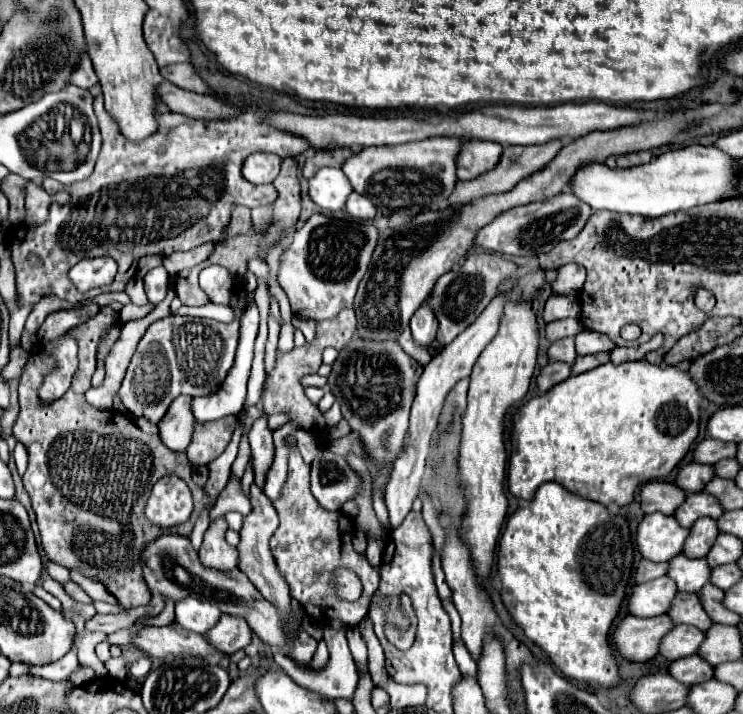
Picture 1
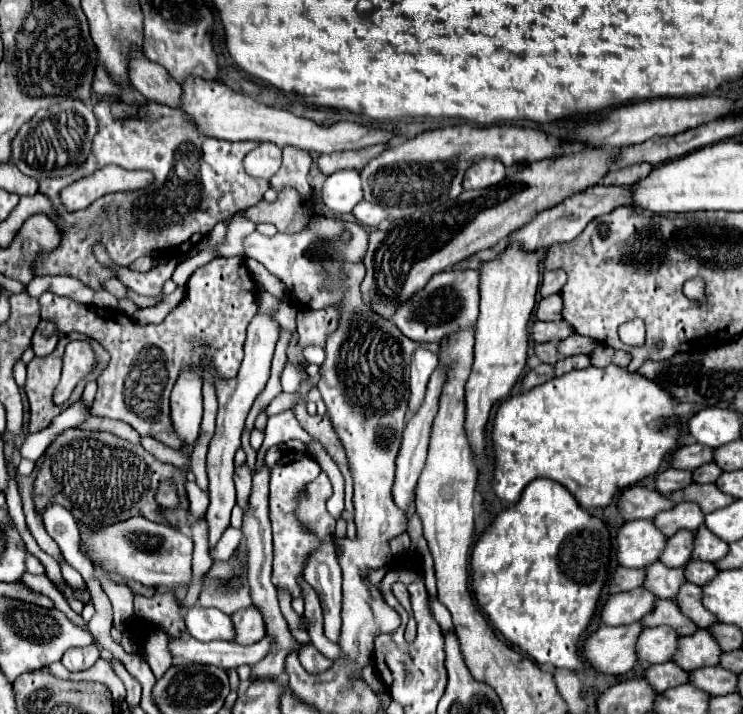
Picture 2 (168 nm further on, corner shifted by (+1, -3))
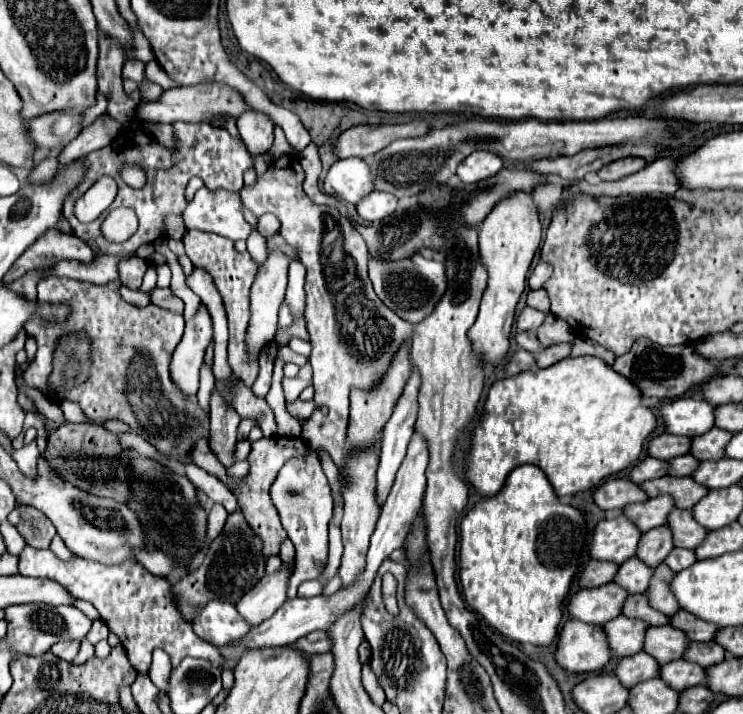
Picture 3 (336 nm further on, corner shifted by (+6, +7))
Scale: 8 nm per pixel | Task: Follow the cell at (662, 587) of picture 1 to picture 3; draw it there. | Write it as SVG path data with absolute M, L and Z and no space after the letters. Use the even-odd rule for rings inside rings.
M605 583L595 589L579 589L567 605L567 611L571 619L591 623L591 625L603 625L611 621L613 617L621 615L623 601L629 593L621 589L615 583Z

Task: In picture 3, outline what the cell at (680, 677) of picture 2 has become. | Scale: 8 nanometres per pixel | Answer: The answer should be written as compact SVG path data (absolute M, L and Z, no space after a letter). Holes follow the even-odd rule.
M643 651L643 653L631 655L631 657L623 657L615 667L615 675L629 689L641 681L659 677L659 665L651 655L647 655Z

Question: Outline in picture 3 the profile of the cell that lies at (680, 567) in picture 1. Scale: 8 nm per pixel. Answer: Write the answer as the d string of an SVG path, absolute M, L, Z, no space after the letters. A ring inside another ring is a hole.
M631 557L629 561L621 563L621 569L617 569L617 575L613 577L613 583L621 585L629 593L645 593L653 569L647 567L637 557Z

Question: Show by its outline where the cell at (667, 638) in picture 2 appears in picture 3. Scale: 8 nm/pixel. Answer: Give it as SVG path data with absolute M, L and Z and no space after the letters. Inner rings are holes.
M621 615L613 621L607 621L603 629L609 641L609 649L615 657L635 655L643 649L643 639L645 639L645 629L647 629L643 621L633 621Z

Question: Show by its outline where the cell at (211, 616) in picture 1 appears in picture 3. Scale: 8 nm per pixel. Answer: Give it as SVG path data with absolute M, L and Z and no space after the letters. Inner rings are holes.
M209 601L209 605L205 605L199 617L193 621L193 629L201 639L221 647L237 643L251 629L251 625L239 615L235 605Z

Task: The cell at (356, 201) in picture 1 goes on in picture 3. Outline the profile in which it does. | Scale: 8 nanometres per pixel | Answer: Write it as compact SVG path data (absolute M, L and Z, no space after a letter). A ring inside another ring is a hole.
M373 191L357 205L357 213L365 221L381 221L393 215L395 209L397 209L397 197L381 191Z

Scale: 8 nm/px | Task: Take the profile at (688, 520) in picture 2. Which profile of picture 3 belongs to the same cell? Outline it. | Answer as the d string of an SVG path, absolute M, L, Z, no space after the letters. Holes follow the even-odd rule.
M659 495L655 499L647 499L643 503L633 503L629 507L625 507L621 513L625 517L629 517L637 529L641 529L643 533L653 529L653 527L661 527L667 523L667 515L673 509L673 499L669 495Z

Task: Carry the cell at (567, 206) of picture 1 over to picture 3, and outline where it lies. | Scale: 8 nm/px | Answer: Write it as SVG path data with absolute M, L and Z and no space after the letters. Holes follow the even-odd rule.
M659 157L653 163L645 165L641 171L637 171L629 177L623 177L619 181L601 181L599 185L589 185L587 181L577 181L569 189L565 189L565 193L561 197L561 205L567 205L577 193L609 195L609 197L617 197L623 193L667 193L667 195L673 195L679 189L675 167L677 167L675 157Z

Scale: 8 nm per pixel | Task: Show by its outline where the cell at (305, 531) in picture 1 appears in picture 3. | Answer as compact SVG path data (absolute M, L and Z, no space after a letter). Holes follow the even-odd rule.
M263 437L259 441L255 441L251 445L251 453L247 457L249 461L249 473L241 479L241 489L237 489L237 493L233 493L239 501L239 509L243 511L247 523L253 527L253 531L263 539L263 555L271 557L279 553L279 543L287 537L285 529L281 527L279 521L279 513L275 509L275 505L271 505L269 499L269 487L275 481L279 469L285 465L285 461L289 461L295 455L305 455L307 453L307 445L303 443L303 439L291 439L291 437Z

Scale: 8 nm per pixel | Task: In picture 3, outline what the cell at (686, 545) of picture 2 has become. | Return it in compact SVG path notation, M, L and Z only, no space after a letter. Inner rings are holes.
M655 527L641 535L641 541L637 545L637 559L641 559L649 567L657 567L663 563L665 555L673 549L673 535L669 533L669 527Z

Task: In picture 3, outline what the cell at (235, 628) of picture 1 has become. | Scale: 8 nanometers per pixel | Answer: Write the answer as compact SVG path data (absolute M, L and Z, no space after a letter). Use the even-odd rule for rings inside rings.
M283 563L279 567L279 571L265 575L249 593L245 593L241 597L241 601L237 603L237 611L251 625L259 625L261 621L269 619L277 611L277 607L281 607L285 603L293 565L295 563L291 563L291 565Z

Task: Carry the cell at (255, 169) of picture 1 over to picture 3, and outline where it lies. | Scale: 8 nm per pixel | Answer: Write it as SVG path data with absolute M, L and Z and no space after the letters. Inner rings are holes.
M249 109L237 117L237 129L251 155L261 155L273 145L273 121L267 113Z

